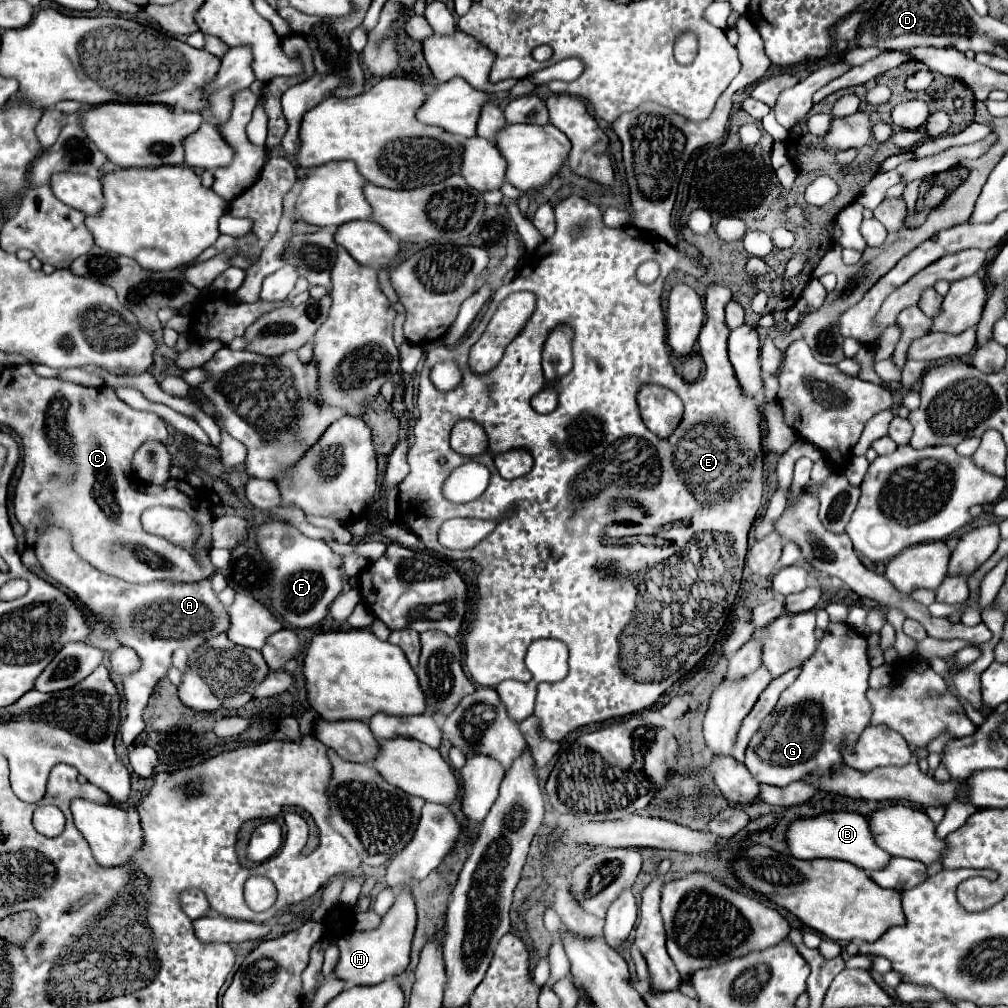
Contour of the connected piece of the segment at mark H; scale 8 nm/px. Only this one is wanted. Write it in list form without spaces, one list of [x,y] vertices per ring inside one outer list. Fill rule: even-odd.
[[[401,890],[395,898],[395,904],[383,916],[379,928],[365,932],[353,930],[337,938],[339,962],[333,970],[333,976],[345,982],[345,986],[371,986],[405,972],[409,964],[413,932],[415,932],[415,902],[407,890]]]

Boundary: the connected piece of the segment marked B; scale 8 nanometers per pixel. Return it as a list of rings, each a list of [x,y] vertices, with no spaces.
[[[829,812],[815,818],[795,820],[787,830],[787,844],[795,858],[801,860],[815,860],[815,858],[831,858],[831,860],[843,860],[851,862],[867,872],[881,870],[887,866],[887,860],[891,860],[891,854],[887,854],[883,848],[879,848],[873,840],[869,820],[861,814],[853,812]]]

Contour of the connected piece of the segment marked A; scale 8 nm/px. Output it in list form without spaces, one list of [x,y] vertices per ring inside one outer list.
[[[49,528],[37,542],[35,554],[43,570],[55,578],[59,584],[69,588],[95,616],[103,618],[117,630],[117,638],[123,646],[131,646],[143,666],[123,678],[125,698],[127,698],[127,720],[121,724],[121,736],[127,746],[145,730],[143,710],[157,682],[167,676],[173,666],[171,656],[177,648],[195,650],[199,644],[207,642],[215,634],[225,634],[229,626],[227,608],[219,602],[217,592],[211,588],[211,580],[201,580],[195,584],[171,584],[171,582],[151,582],[151,584],[127,584],[115,576],[103,574],[83,562],[71,548],[71,538],[67,530]]]

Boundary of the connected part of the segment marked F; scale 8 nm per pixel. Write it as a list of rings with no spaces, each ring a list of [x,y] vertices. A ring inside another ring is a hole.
[[[269,522],[259,526],[257,544],[273,570],[271,606],[275,614],[283,618],[285,624],[297,628],[319,624],[327,616],[329,604],[343,590],[343,576],[339,572],[343,558],[337,556],[327,542],[307,538],[295,526],[283,522]]]

